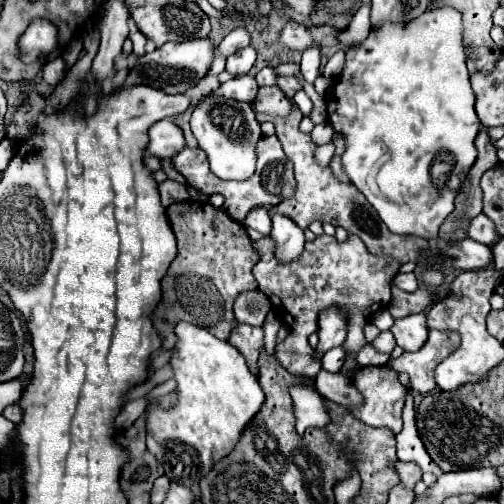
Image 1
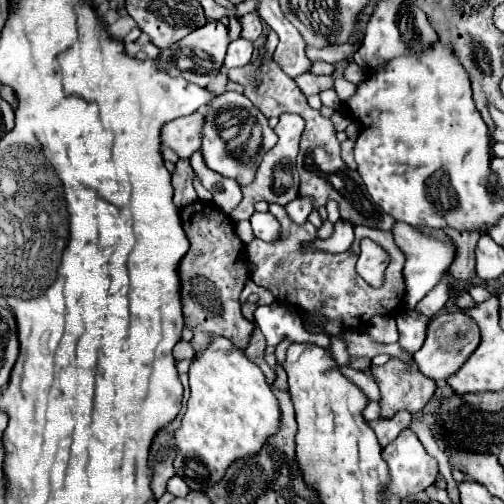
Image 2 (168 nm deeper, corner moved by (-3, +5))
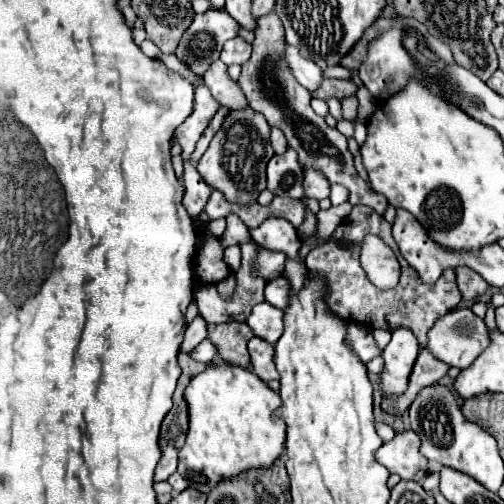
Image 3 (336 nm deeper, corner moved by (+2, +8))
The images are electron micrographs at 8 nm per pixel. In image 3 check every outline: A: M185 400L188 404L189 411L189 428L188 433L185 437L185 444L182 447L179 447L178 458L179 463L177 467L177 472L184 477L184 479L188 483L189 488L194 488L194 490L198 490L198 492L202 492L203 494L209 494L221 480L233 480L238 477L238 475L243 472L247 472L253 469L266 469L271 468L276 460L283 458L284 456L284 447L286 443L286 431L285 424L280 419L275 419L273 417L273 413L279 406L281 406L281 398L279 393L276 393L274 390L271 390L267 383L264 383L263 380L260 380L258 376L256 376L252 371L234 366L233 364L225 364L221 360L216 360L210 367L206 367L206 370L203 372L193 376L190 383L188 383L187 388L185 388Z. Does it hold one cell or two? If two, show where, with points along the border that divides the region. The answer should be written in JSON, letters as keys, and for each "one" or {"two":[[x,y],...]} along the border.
{"A":"one"}

